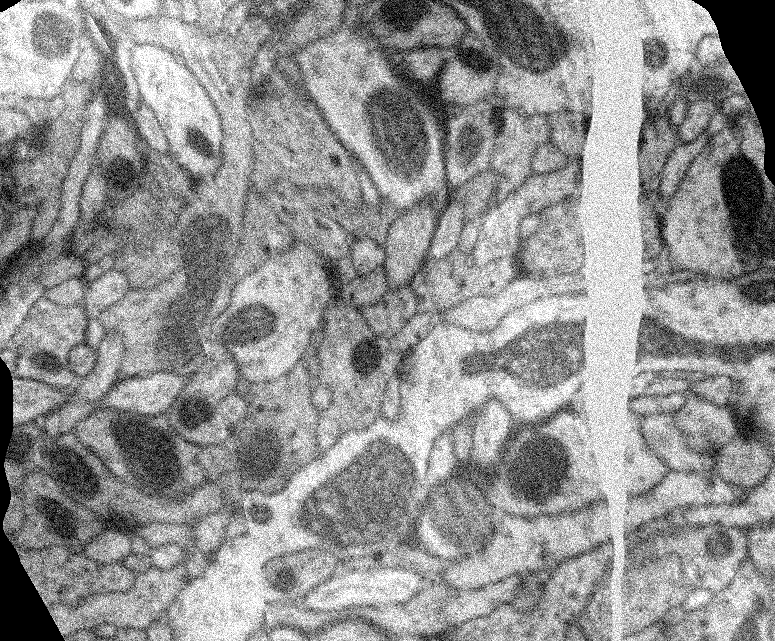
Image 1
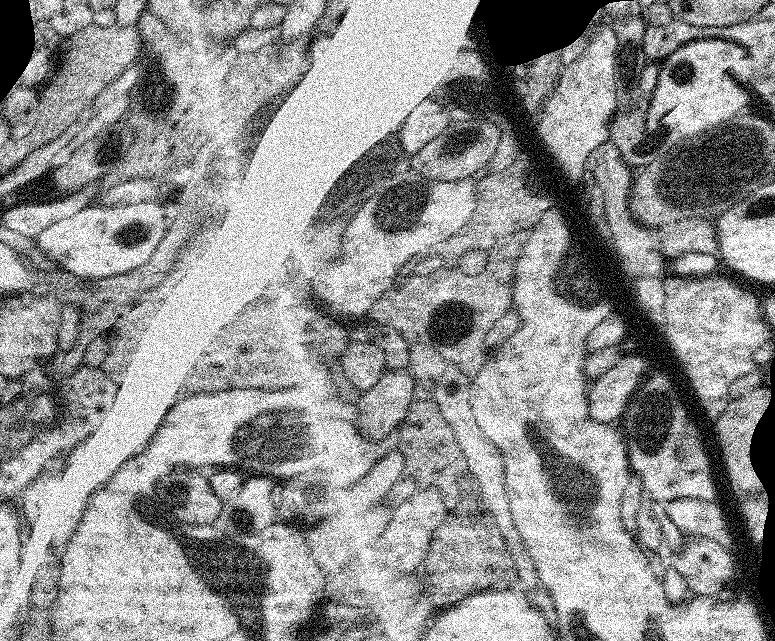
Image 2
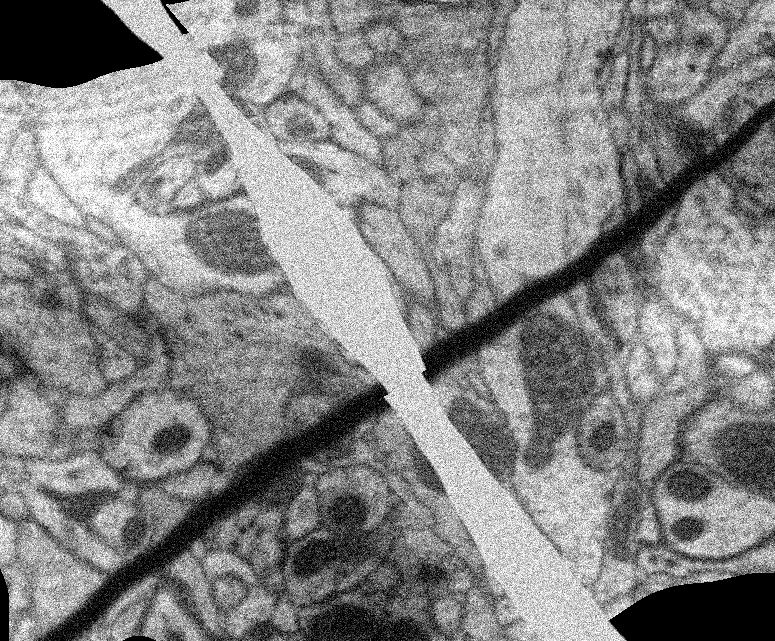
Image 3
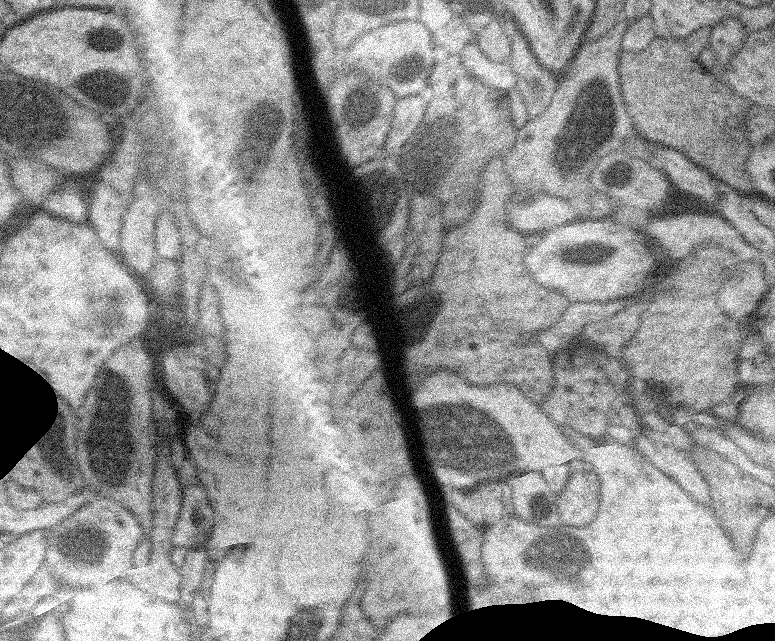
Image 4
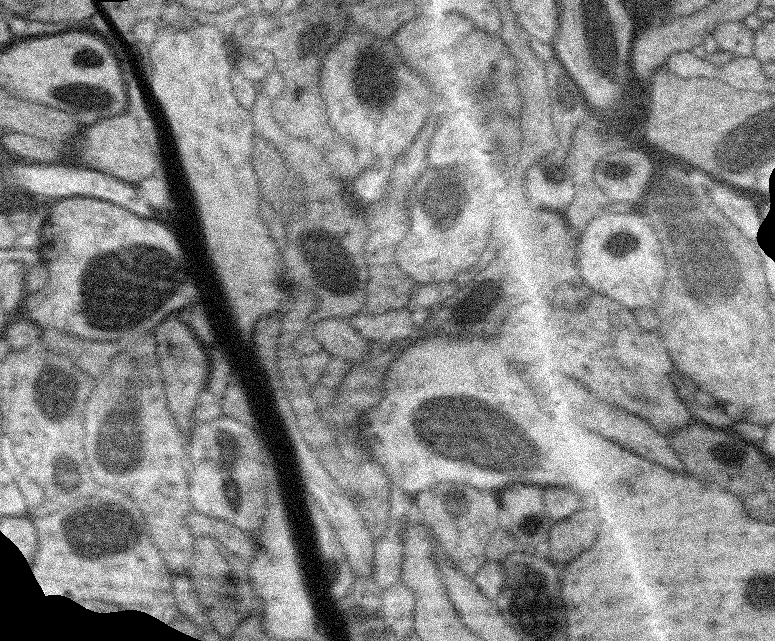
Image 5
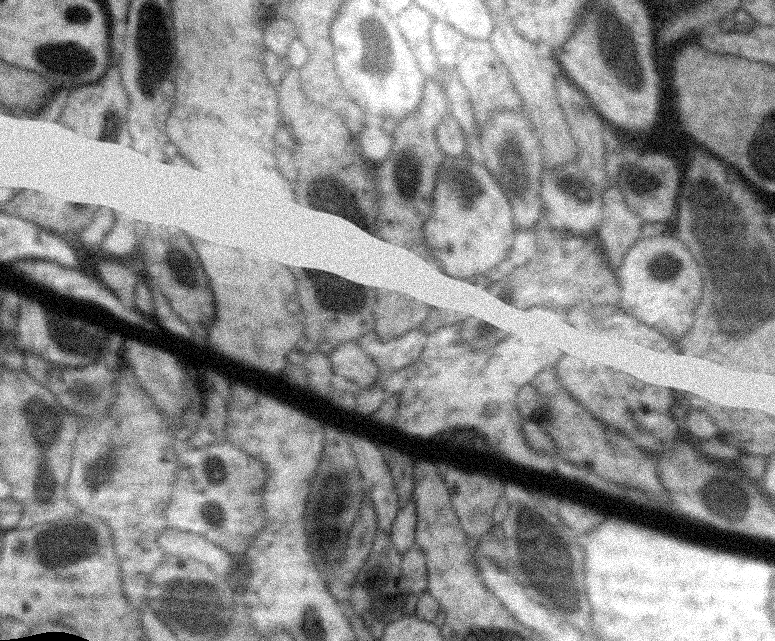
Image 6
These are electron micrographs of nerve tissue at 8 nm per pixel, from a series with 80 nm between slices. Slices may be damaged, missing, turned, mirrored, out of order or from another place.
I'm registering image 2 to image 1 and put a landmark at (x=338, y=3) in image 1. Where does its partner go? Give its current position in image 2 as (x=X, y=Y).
(x=135, y=460)

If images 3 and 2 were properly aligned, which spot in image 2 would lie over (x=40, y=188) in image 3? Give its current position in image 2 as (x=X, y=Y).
(x=40, y=493)

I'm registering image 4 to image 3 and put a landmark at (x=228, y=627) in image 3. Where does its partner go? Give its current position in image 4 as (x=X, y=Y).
(x=494, y=13)

